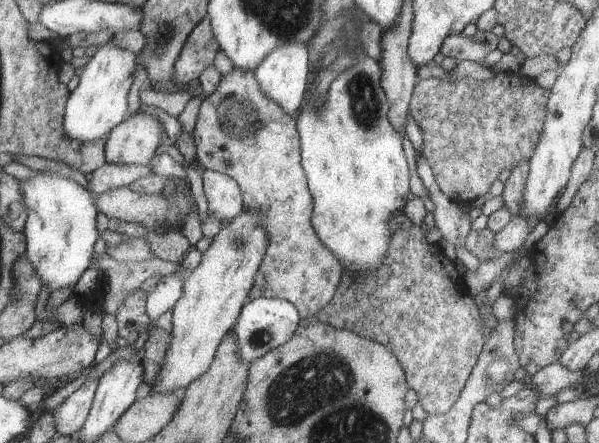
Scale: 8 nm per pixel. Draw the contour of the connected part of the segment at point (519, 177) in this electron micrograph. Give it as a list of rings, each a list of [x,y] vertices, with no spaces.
[[[522,160],[504,183],[502,195],[505,207],[512,212],[513,217],[524,217],[522,204],[526,204],[526,183],[529,182],[530,162]]]

